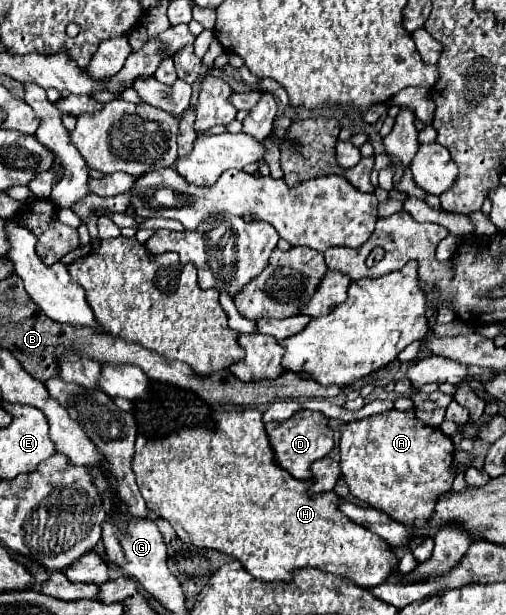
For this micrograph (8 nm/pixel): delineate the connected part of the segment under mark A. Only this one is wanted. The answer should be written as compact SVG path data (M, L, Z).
M387 410L341 428L341 472L349 490L411 530L421 530L435 514L437 500L453 484L453 442L439 428L417 420L415 410Z

